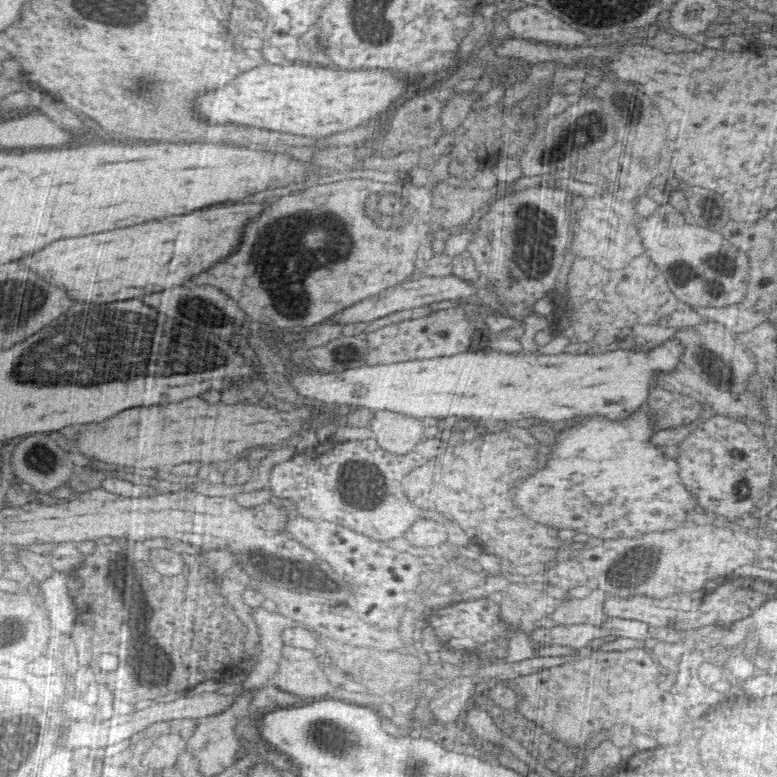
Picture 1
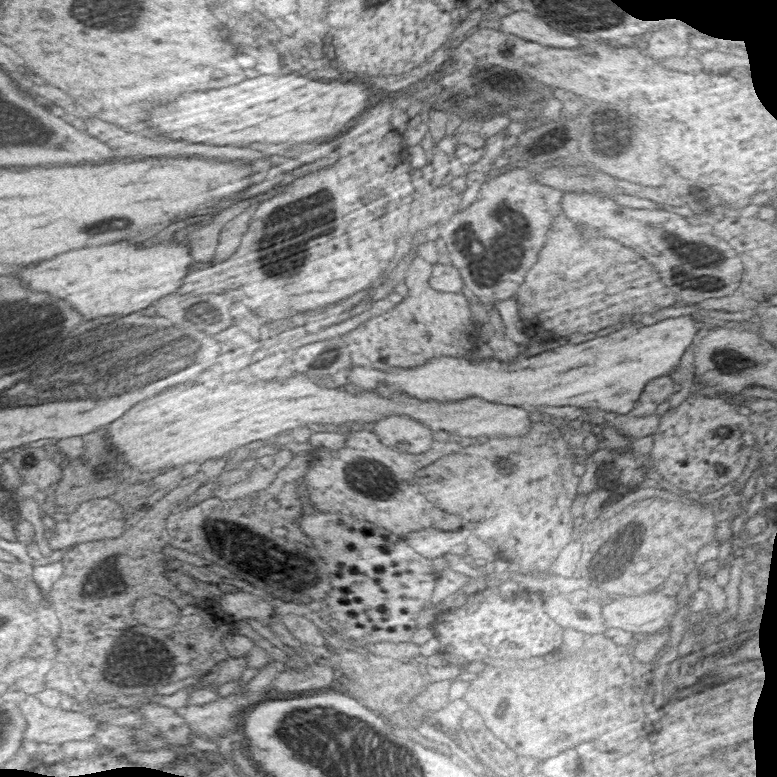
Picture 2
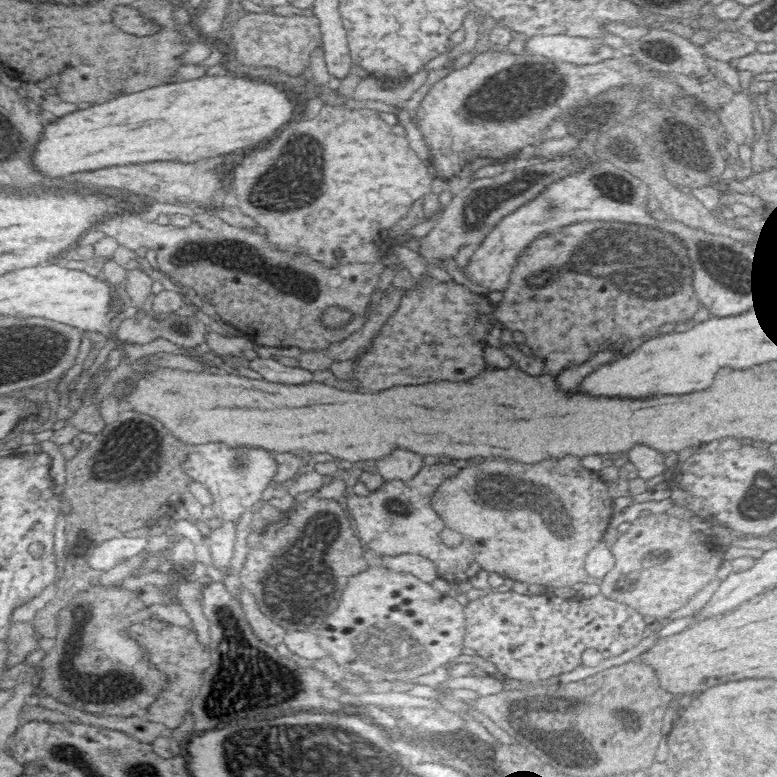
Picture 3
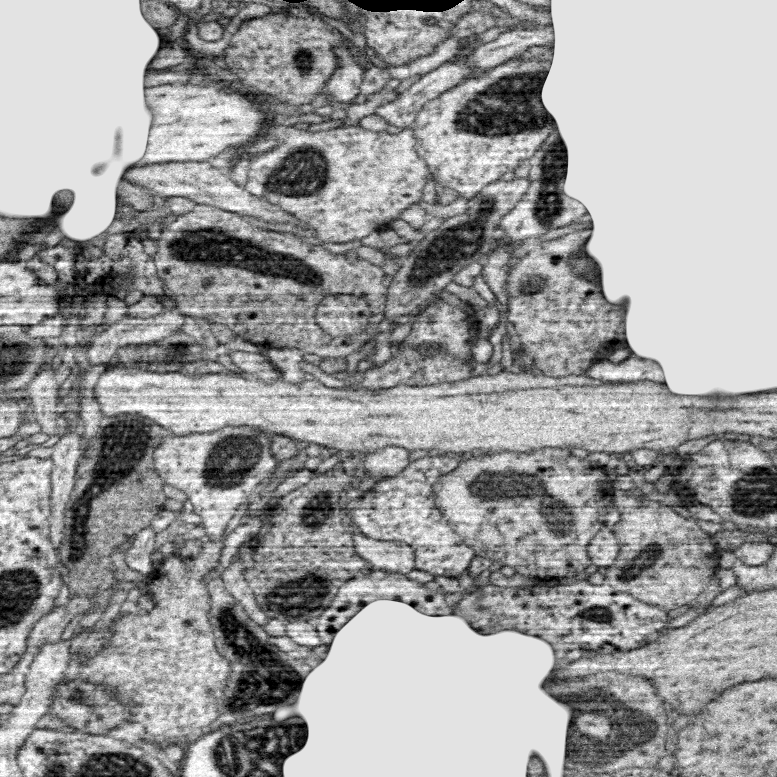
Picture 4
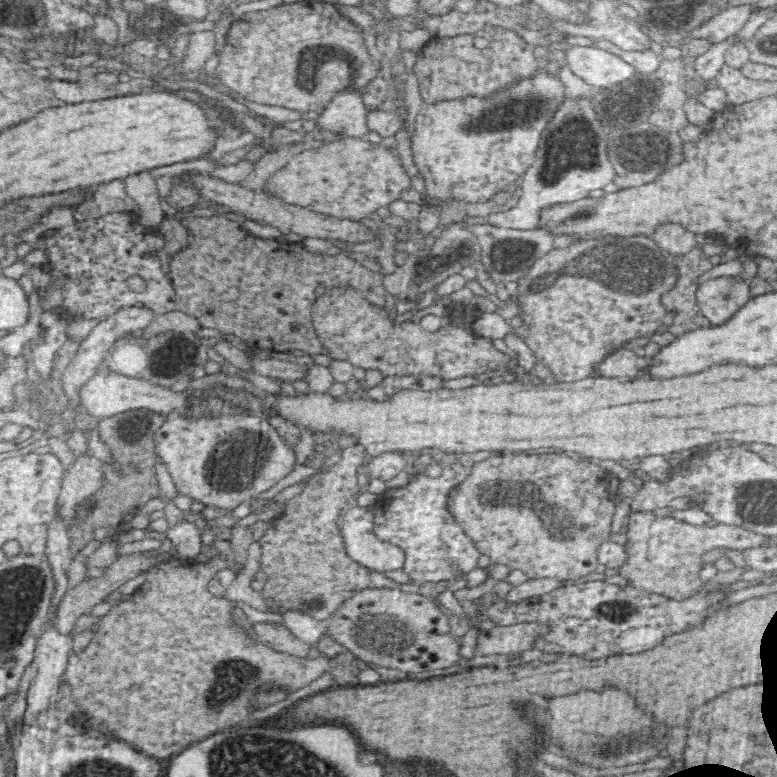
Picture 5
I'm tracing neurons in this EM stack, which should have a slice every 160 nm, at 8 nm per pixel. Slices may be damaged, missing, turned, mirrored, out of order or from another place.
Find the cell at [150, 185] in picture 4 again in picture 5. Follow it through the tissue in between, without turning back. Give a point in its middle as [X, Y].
[290, 219]

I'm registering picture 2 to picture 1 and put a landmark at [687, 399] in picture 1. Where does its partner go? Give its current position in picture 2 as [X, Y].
[676, 376]

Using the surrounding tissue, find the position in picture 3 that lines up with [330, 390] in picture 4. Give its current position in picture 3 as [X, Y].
[333, 396]

